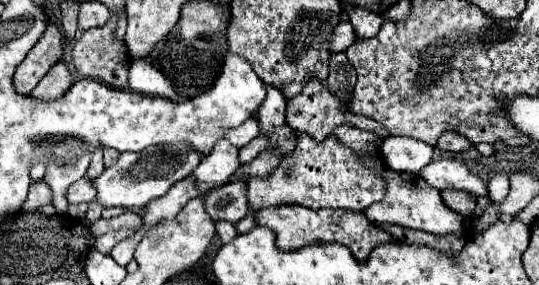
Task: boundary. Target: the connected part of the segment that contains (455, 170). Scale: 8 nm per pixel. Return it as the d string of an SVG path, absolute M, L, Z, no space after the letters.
M441 159L437 163L429 163L427 167L421 169L421 177L431 187L435 187L439 191L461 189L461 191L475 193L477 197L487 195L485 183L477 175L469 173L465 163L459 161L459 159Z

